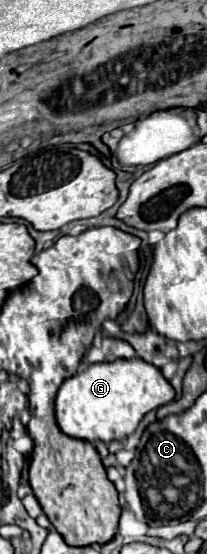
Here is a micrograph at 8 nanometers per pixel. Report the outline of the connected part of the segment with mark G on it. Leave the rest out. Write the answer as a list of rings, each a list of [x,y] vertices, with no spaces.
[[[140,357],[96,363],[62,383],[56,395],[56,419],[60,429],[74,439],[84,439],[90,443],[110,443],[114,439],[122,441],[136,431],[148,411],[170,403],[174,395],[172,385],[164,379],[160,369]]]

